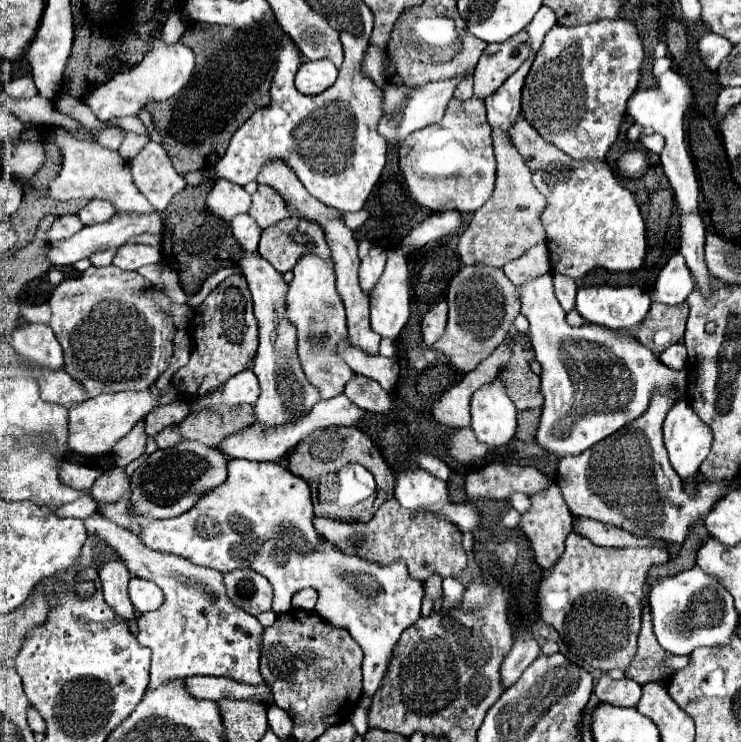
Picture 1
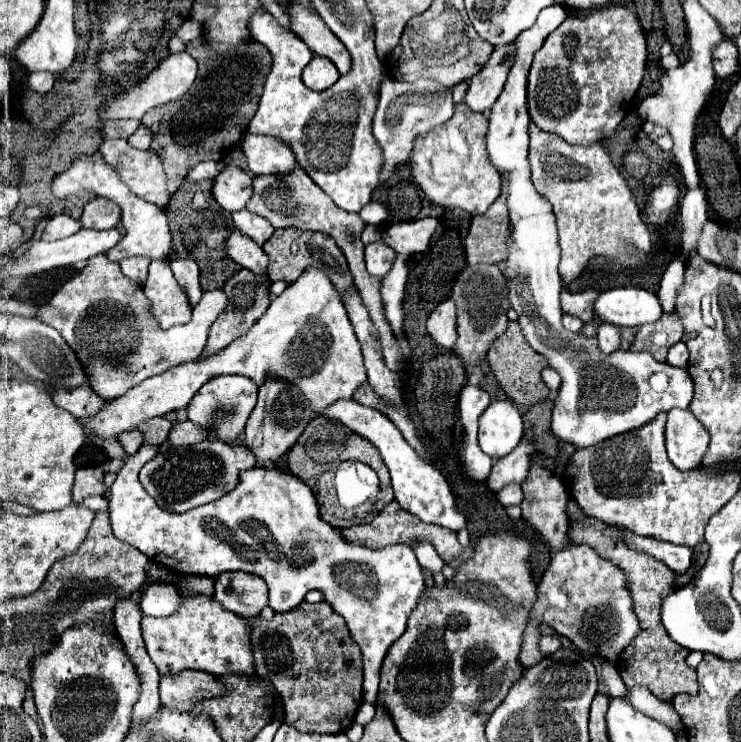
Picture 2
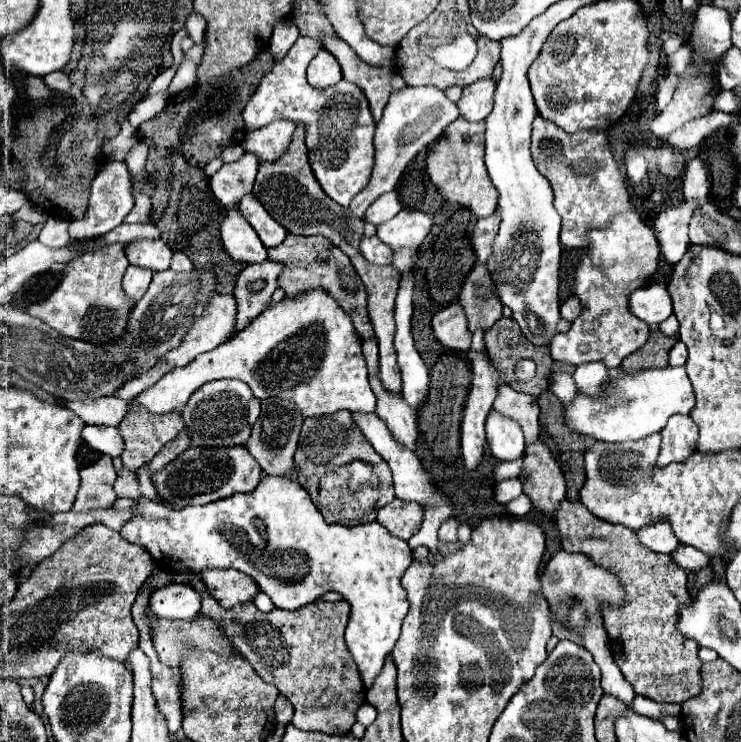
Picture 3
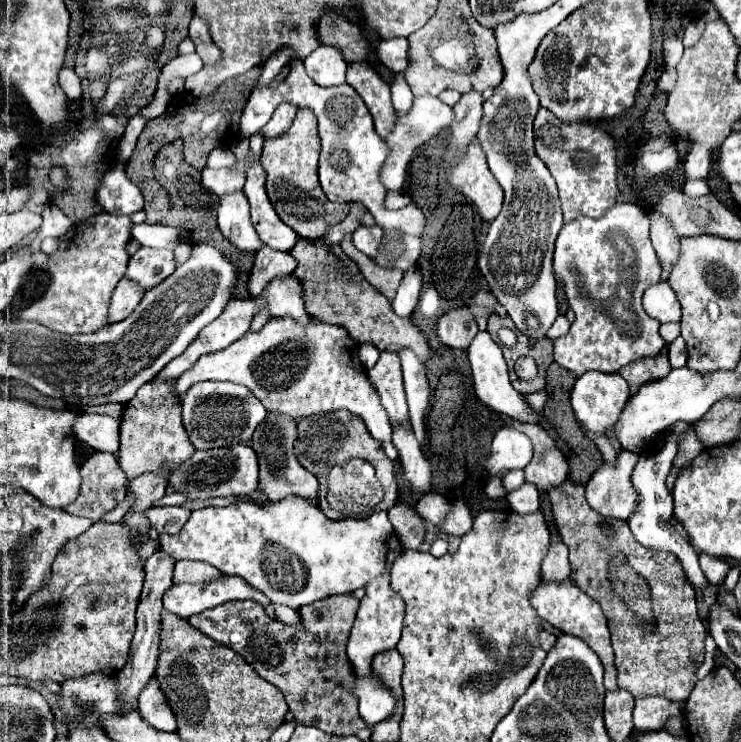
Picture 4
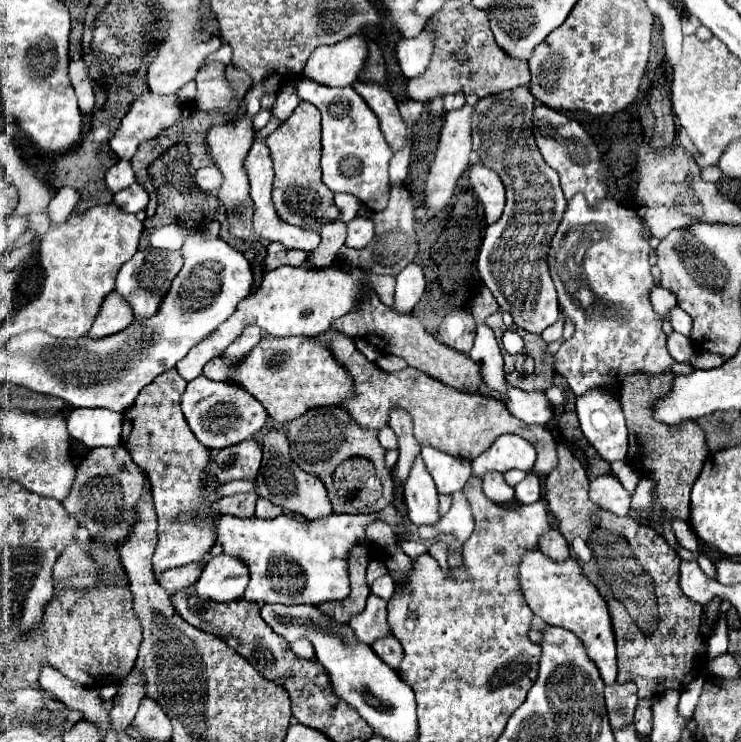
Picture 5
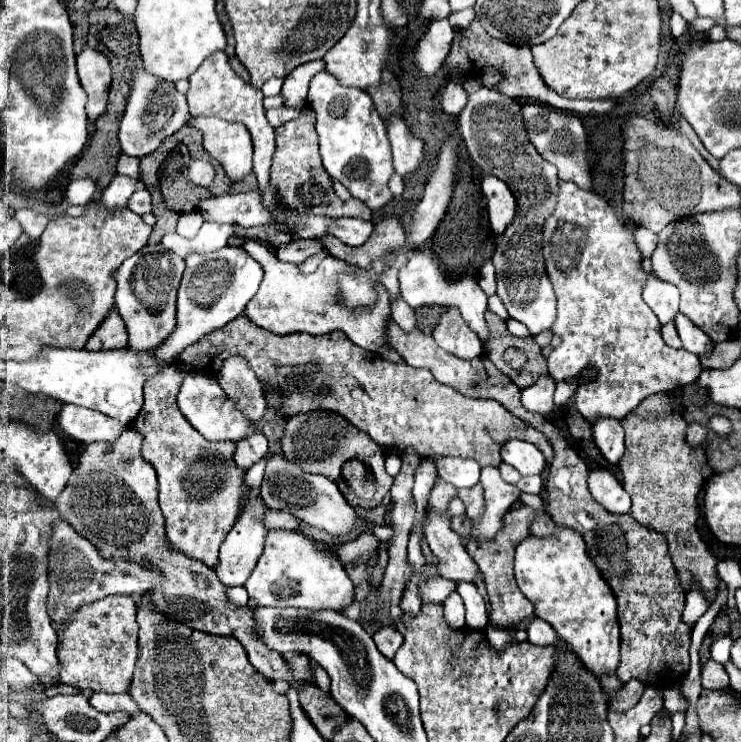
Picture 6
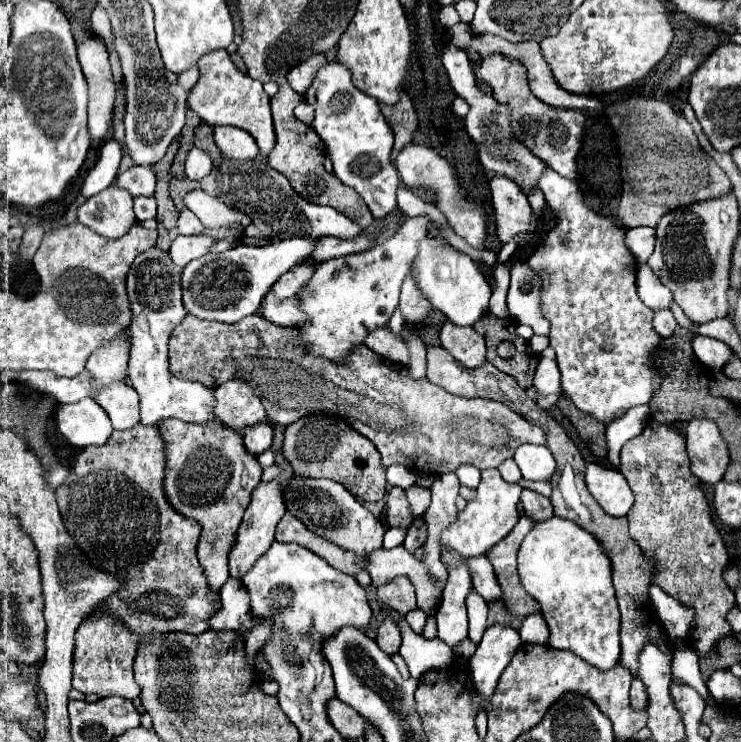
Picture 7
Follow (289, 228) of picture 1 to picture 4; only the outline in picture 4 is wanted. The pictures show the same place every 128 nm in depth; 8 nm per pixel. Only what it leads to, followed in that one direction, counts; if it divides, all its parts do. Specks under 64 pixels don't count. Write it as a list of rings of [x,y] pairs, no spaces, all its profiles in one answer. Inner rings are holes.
[[[300,240],[290,252],[298,260],[298,268],[292,276],[302,280],[306,310],[320,322],[336,324],[348,330],[350,338],[358,344],[372,342],[380,352],[400,352],[410,348],[422,362],[434,358],[428,338],[410,322],[392,312],[390,302],[366,282],[358,266],[338,248],[328,248],[322,240]]]

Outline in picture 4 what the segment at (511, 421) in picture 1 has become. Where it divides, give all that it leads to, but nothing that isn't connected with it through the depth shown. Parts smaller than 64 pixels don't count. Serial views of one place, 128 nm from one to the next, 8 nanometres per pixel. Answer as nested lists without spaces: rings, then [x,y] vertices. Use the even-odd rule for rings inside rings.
[[[502,426],[492,440],[490,454],[482,468],[488,474],[502,474],[514,468],[524,468],[532,460],[532,442],[528,440],[526,434]]]

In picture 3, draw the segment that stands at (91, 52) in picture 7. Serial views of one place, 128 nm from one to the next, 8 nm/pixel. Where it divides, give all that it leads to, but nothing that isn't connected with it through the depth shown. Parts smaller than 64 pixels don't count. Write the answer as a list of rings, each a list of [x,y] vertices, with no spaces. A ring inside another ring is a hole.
[[[52,72],[52,74],[44,76],[44,82],[46,82],[48,88],[58,90],[58,92],[68,92],[70,86],[72,86],[68,74],[64,74],[64,72]]]

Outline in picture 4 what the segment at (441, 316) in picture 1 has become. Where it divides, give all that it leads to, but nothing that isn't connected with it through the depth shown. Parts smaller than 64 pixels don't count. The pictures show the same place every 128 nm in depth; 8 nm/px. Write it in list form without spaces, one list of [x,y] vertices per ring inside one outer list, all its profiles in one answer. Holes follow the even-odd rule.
[[[466,306],[446,312],[438,322],[438,338],[442,344],[450,348],[466,350],[474,340],[476,332],[478,332],[478,326]]]

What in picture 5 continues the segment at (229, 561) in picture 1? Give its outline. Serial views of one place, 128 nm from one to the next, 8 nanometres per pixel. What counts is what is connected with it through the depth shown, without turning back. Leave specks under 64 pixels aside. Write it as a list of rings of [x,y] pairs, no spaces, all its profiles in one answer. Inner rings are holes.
[[[76,408],[66,418],[68,434],[88,448],[114,447],[122,442],[122,414],[104,408]],[[228,514],[220,516],[216,520],[218,526],[218,544],[222,544],[222,552],[236,556],[244,560],[244,564],[250,570],[250,584],[244,592],[244,600],[250,602],[268,602],[268,604],[324,604],[324,602],[338,602],[344,600],[350,594],[350,582],[348,582],[348,552],[354,544],[366,542],[364,528],[376,520],[374,514],[332,514],[322,520],[314,522],[296,522],[288,514],[282,514],[274,520],[262,520],[262,518],[232,518]],[[370,594],[364,612],[360,616],[353,616],[350,621],[354,623],[354,632],[358,640],[366,644],[372,644],[374,640],[390,634],[390,626],[386,622],[386,600],[374,594]]]

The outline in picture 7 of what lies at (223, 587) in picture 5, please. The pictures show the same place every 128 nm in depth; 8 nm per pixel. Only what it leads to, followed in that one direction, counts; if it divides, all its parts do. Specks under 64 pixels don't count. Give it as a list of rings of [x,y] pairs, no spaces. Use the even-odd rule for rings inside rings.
[[[284,456],[278,460],[278,466],[282,468],[282,474],[278,478],[274,478],[272,482],[260,482],[256,486],[256,490],[252,492],[252,502],[246,508],[244,520],[242,520],[242,524],[238,528],[238,534],[236,534],[236,546],[232,548],[232,554],[230,554],[230,576],[232,578],[242,578],[248,572],[248,568],[252,568],[254,562],[274,542],[276,524],[280,522],[280,518],[286,512],[284,510],[284,488],[288,486],[288,480],[292,480],[292,476],[294,476],[294,470],[292,470],[292,466],[288,464],[288,460]]]

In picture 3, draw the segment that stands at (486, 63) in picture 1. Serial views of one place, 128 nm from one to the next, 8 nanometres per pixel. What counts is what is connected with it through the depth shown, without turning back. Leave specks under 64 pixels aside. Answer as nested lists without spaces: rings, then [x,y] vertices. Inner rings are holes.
[[[478,80],[462,90],[462,98],[456,102],[460,108],[460,116],[468,122],[484,122],[494,106],[494,80]]]

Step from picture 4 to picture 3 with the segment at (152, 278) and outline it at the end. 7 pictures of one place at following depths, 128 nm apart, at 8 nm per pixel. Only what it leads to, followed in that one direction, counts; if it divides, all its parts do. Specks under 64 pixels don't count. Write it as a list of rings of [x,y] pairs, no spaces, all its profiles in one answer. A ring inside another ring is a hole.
[[[134,240],[126,246],[126,256],[134,266],[160,272],[170,268],[172,250],[164,240]]]

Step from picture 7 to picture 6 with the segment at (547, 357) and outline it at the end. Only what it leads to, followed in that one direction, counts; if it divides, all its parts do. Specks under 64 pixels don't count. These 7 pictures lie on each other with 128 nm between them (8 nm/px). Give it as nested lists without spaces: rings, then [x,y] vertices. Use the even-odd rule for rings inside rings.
[[[544,374],[540,380],[536,380],[536,384],[522,390],[522,404],[532,412],[540,412],[548,416],[554,408],[554,402],[552,402],[554,388],[556,388],[556,382],[552,380],[552,376]]]

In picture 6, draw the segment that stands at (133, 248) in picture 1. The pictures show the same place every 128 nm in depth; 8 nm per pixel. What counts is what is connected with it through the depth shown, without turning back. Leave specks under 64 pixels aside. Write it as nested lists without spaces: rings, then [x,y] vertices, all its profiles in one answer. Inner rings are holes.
[[[112,308],[110,316],[102,322],[102,326],[92,334],[92,338],[86,344],[86,350],[98,352],[98,350],[122,350],[126,348],[126,328],[124,322],[120,318],[120,314],[116,312],[116,308]]]

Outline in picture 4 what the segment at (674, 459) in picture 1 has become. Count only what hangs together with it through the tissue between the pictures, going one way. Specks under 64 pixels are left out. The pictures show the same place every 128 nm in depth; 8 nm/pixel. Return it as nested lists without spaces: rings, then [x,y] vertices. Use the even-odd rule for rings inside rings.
[[[674,424],[670,428],[670,434],[666,438],[666,444],[664,448],[646,458],[646,460],[638,460],[634,472],[632,472],[632,484],[636,488],[636,494],[638,494],[638,502],[636,502],[636,508],[632,512],[632,518],[630,518],[630,530],[632,534],[636,536],[636,540],[644,546],[650,546],[650,548],[658,548],[658,550],[670,550],[672,554],[678,556],[684,572],[686,572],[686,578],[688,582],[692,584],[692,588],[704,588],[708,584],[704,572],[700,570],[700,564],[698,564],[698,554],[694,552],[694,548],[668,524],[670,518],[672,518],[672,496],[667,486],[664,486],[664,480],[672,468],[672,460],[678,452],[678,444],[676,444],[676,438],[680,436],[680,432],[688,430],[688,424]]]

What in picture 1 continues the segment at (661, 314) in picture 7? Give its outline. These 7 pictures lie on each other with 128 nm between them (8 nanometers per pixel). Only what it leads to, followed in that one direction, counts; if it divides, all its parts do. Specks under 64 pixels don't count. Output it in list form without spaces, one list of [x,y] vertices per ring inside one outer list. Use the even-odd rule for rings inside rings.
[[[672,344],[666,352],[660,354],[660,360],[674,370],[684,370],[686,368],[686,348],[684,348],[684,344]]]

